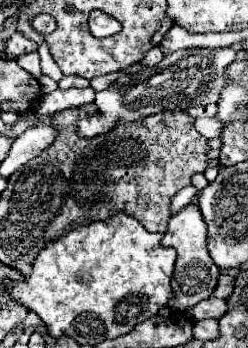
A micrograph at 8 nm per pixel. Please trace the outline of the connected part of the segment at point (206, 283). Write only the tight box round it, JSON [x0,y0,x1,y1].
[162,204,220,308]

